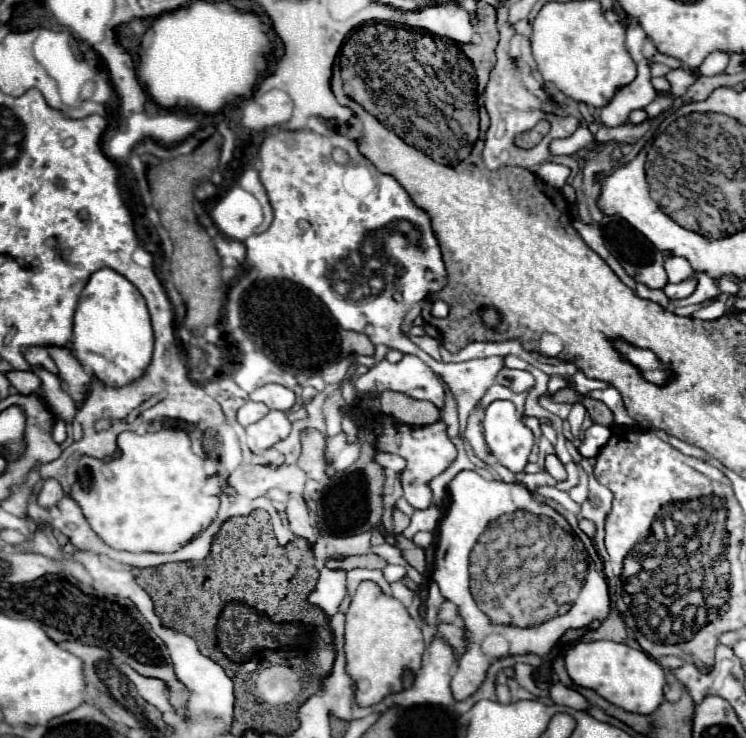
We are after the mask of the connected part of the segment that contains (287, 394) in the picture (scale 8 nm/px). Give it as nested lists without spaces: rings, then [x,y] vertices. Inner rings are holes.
[[[264,384],[250,394],[250,400],[264,402],[272,410],[288,410],[296,402],[296,396],[282,384]]]

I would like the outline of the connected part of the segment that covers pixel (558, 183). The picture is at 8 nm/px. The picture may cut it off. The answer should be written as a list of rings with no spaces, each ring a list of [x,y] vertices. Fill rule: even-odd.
[[[546,162],[540,166],[540,170],[536,172],[544,182],[548,182],[554,188],[562,188],[564,182],[570,176],[570,168],[564,164],[554,164],[554,162]]]

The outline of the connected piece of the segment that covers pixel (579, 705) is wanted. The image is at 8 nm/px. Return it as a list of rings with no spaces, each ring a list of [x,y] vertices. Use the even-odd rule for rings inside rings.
[[[554,682],[550,686],[550,698],[556,704],[562,704],[562,706],[568,706],[574,710],[588,710],[590,708],[590,702],[580,692],[576,692],[576,690],[560,684],[560,682]]]

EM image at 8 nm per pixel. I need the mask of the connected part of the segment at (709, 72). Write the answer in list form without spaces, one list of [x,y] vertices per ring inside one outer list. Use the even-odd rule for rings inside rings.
[[[712,52],[704,62],[702,66],[698,68],[700,74],[704,76],[716,76],[716,74],[722,74],[728,66],[728,60],[730,60],[730,54],[726,52]]]

